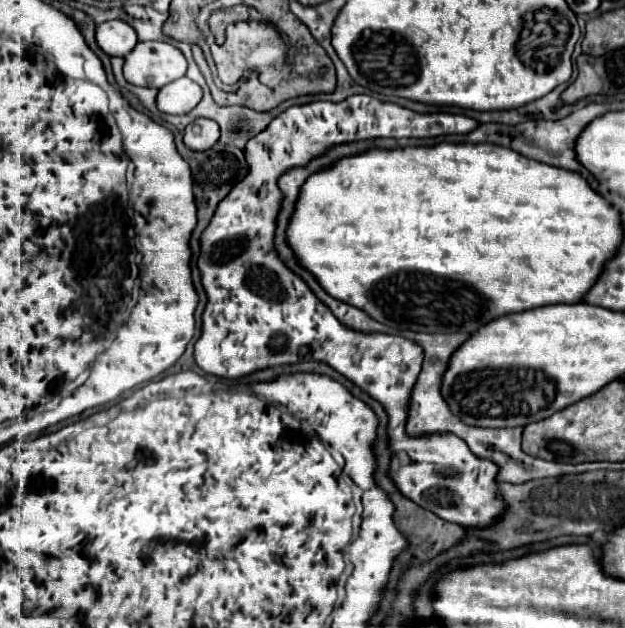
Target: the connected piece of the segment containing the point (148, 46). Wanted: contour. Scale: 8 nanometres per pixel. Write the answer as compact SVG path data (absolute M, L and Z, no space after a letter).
M138 42L124 60L124 76L134 86L162 88L188 70L184 54L168 42Z

